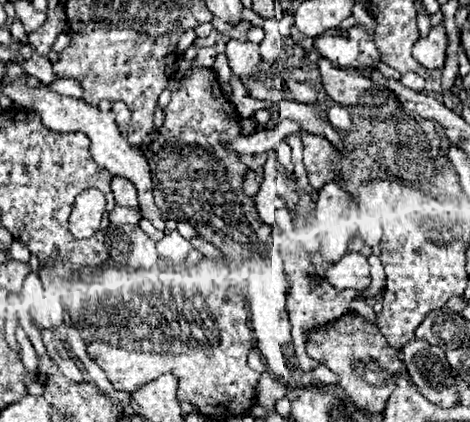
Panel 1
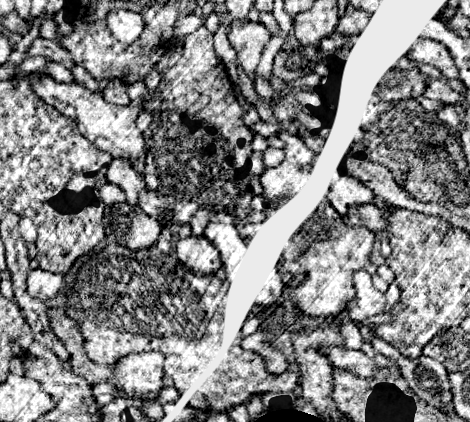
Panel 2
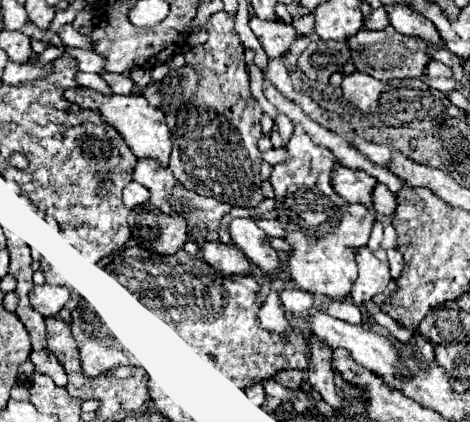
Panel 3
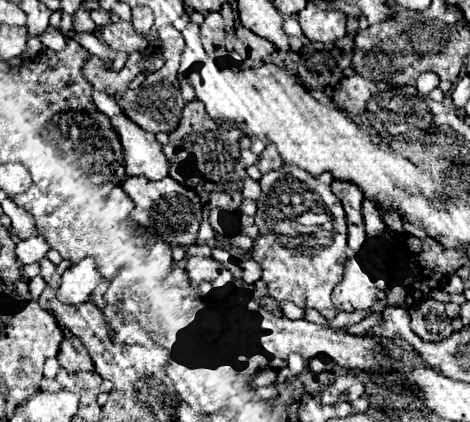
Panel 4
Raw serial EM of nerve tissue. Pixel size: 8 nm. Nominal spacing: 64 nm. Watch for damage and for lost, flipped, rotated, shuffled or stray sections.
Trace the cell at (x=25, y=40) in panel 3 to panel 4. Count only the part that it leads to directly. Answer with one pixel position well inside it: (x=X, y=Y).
(x=12, y=41)

